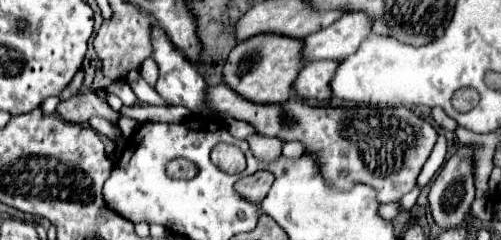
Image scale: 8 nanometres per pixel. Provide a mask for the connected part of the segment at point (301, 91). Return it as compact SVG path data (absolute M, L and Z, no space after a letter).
M328 59L306 63L306 67L302 69L302 73L294 83L294 95L300 99L318 99L318 101L330 99L332 95L330 81L338 65L340 61L328 61Z

